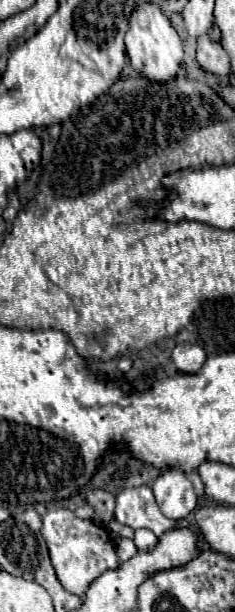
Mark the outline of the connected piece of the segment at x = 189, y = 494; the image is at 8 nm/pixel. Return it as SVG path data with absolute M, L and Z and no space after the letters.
M165 469L153 483L153 495L161 513L169 519L183 519L197 505L193 485L181 469Z

